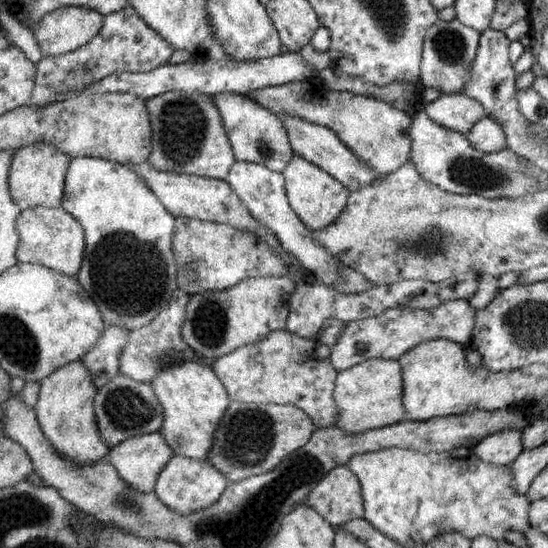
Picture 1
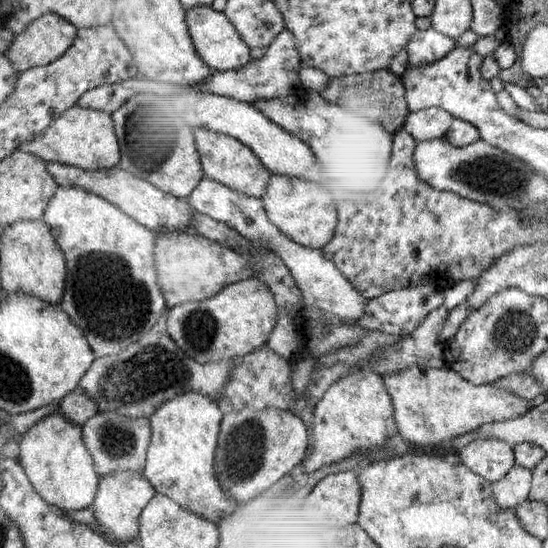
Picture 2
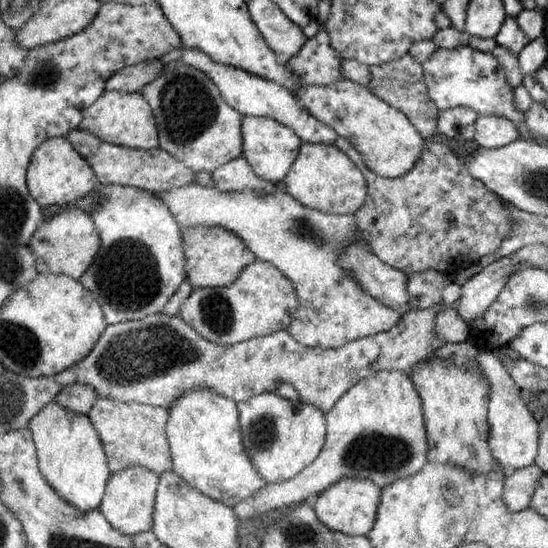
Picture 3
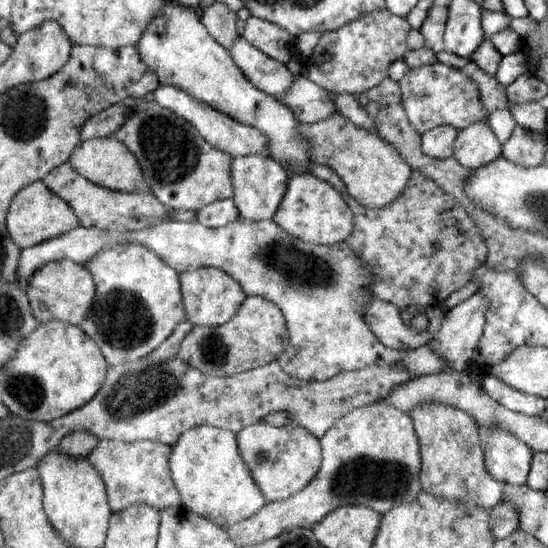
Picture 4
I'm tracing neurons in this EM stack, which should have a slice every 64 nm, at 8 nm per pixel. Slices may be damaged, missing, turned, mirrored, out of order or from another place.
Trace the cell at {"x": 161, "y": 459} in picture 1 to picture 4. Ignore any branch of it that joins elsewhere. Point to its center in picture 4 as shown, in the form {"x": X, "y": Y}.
{"x": 134, "y": 534}

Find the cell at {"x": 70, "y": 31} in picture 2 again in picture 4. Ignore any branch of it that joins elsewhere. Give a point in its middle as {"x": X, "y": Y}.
{"x": 42, "y": 53}

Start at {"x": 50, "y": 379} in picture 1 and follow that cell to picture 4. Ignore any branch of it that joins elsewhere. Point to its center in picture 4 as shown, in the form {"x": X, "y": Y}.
{"x": 76, "y": 500}

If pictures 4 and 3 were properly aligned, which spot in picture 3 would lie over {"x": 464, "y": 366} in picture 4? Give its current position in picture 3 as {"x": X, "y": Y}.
{"x": 474, "y": 335}

